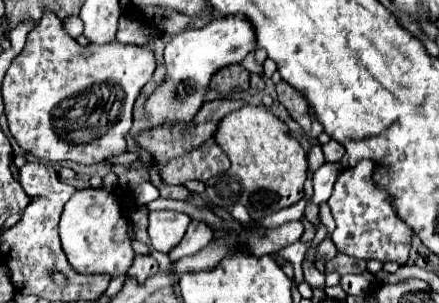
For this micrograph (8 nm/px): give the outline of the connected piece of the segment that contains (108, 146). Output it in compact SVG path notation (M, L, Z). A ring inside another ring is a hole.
M45 11L39 27L27 35L27 43L5 73L1 95L5 103L5 115L13 139L25 153L35 155L41 161L75 161L83 165L101 163L107 157L127 151L125 135L133 123L133 103L141 87L151 79L155 71L155 57L149 47L111 43L97 47L95 43L81 47L63 29L63 23L55 13Z

